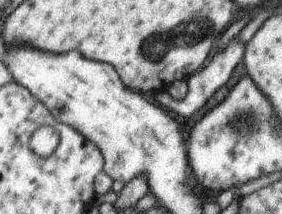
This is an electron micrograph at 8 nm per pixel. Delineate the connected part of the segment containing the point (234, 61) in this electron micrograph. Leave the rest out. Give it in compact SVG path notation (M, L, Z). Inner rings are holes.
M231 40L227 47L213 56L197 74L187 79L188 92L183 101L173 100L167 91L153 94L155 100L183 118L197 115L209 98L229 81L235 67L243 61L245 48L246 44L241 40Z

